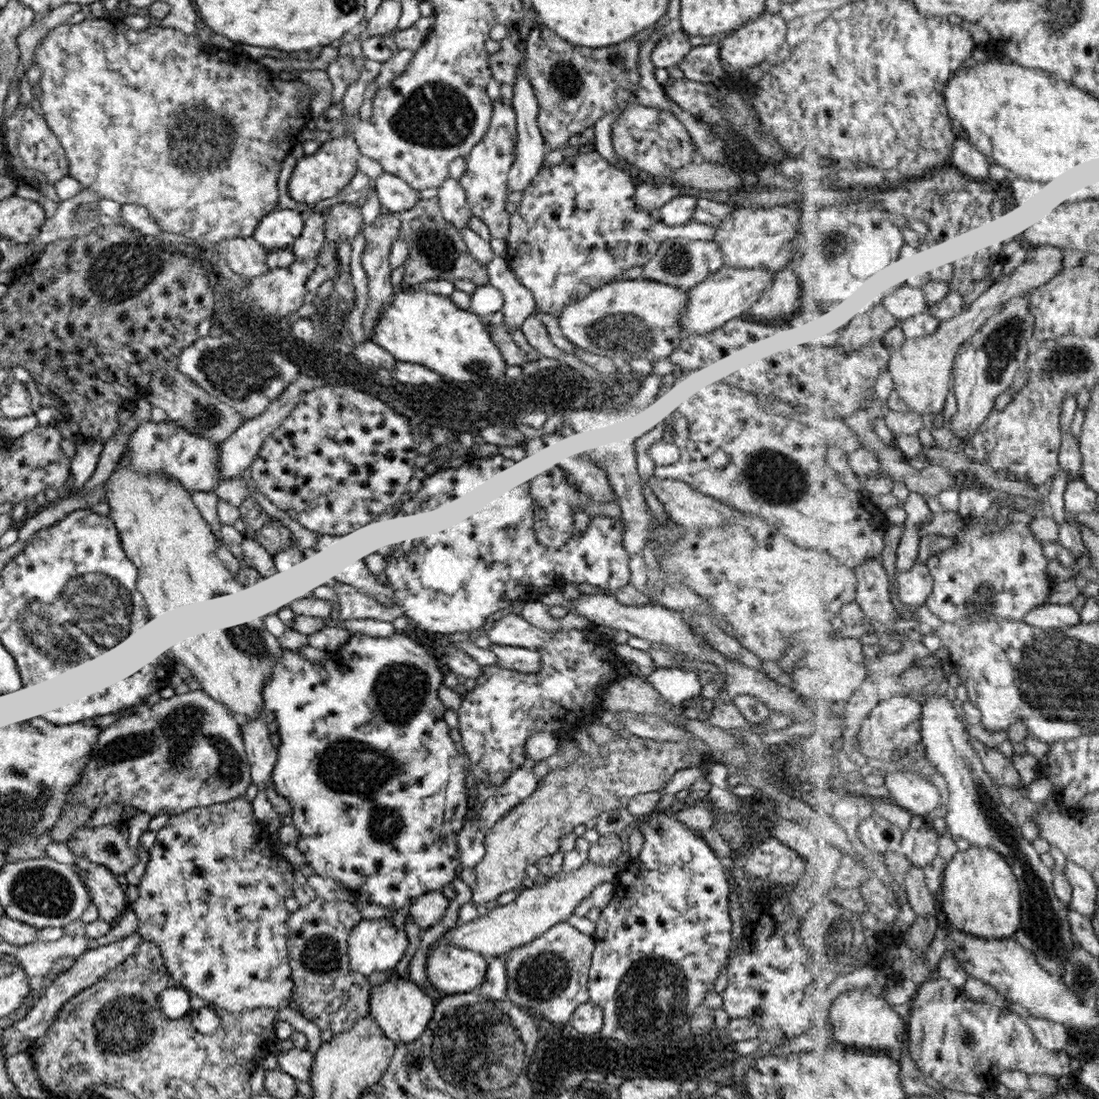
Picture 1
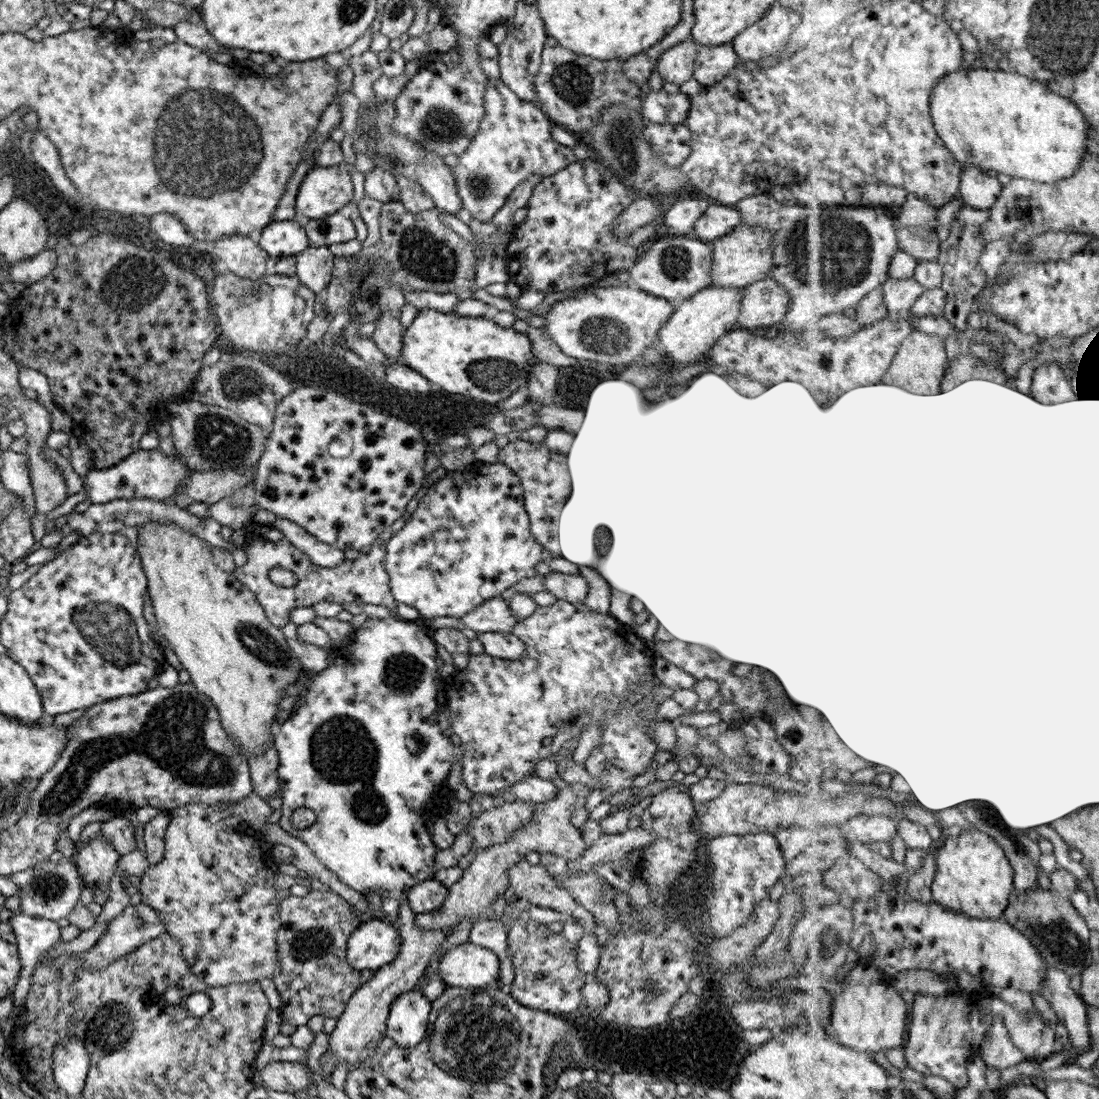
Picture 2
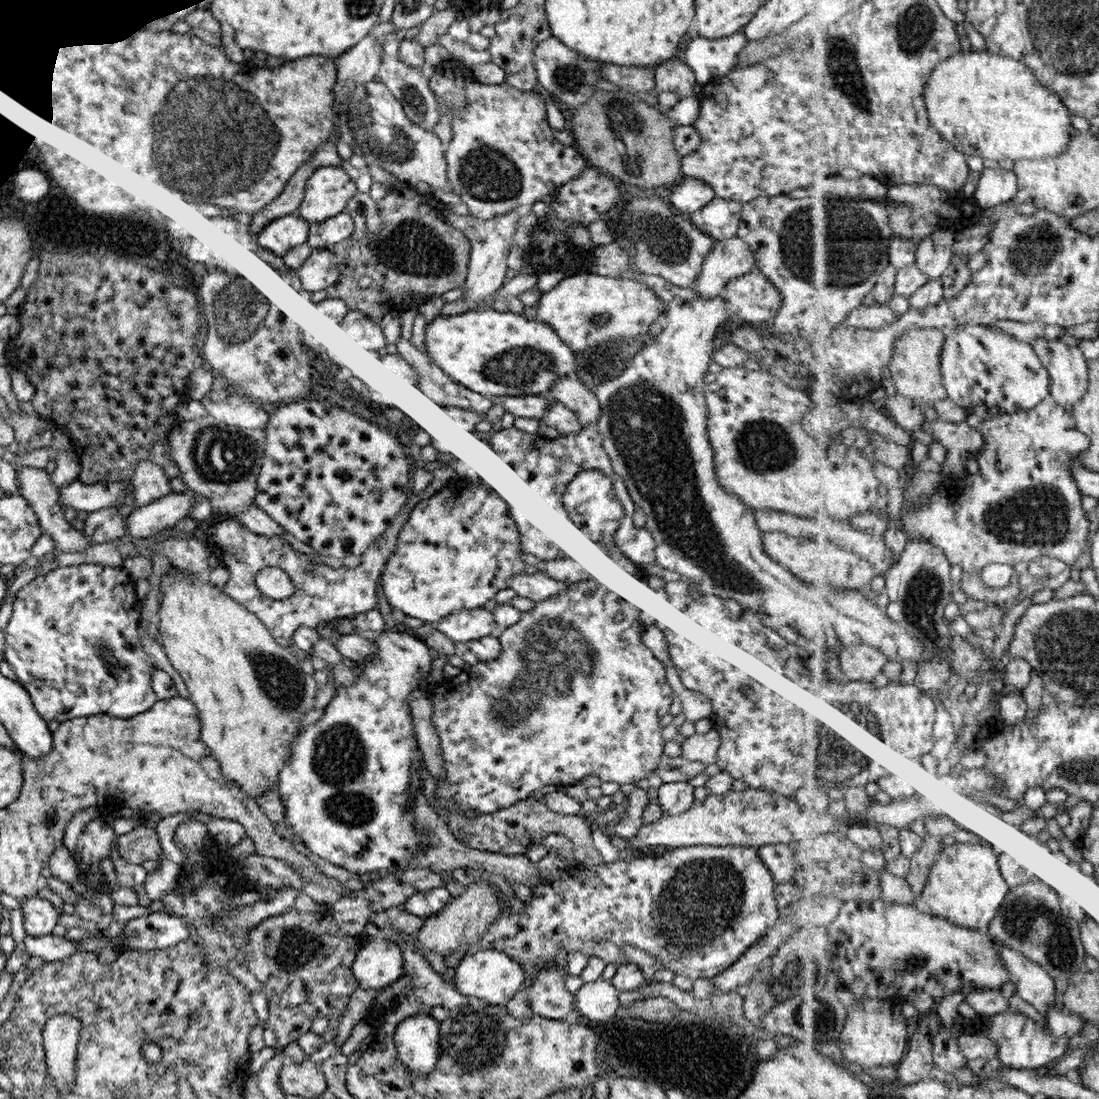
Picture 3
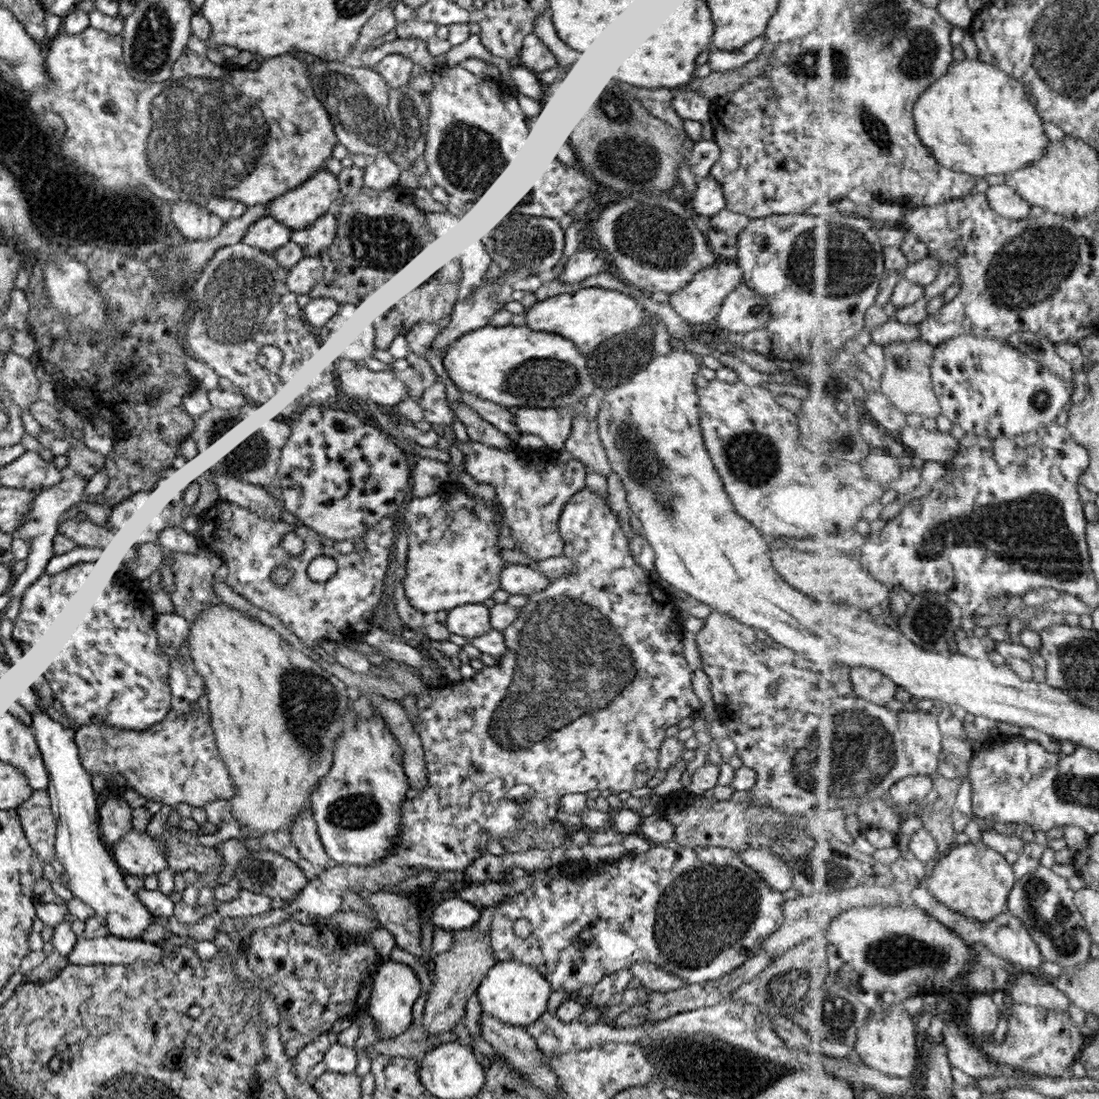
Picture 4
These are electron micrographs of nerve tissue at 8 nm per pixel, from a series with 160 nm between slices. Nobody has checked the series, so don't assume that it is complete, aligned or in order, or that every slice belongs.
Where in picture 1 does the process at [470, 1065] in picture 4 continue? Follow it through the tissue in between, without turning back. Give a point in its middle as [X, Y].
[402, 1008]

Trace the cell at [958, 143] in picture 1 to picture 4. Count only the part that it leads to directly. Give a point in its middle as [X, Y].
[1006, 202]

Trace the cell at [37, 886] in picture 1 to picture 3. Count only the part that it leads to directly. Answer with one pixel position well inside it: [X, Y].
[39, 917]

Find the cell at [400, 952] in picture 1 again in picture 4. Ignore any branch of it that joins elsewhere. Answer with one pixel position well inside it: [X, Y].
[395, 988]

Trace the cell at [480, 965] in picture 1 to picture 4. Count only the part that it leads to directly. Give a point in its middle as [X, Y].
[513, 994]

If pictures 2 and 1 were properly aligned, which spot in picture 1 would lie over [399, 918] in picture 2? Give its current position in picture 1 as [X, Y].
[405, 929]

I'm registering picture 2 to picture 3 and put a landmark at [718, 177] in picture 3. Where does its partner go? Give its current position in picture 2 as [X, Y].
[715, 180]

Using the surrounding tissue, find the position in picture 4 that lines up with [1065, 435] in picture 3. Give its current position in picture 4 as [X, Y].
[1061, 449]

